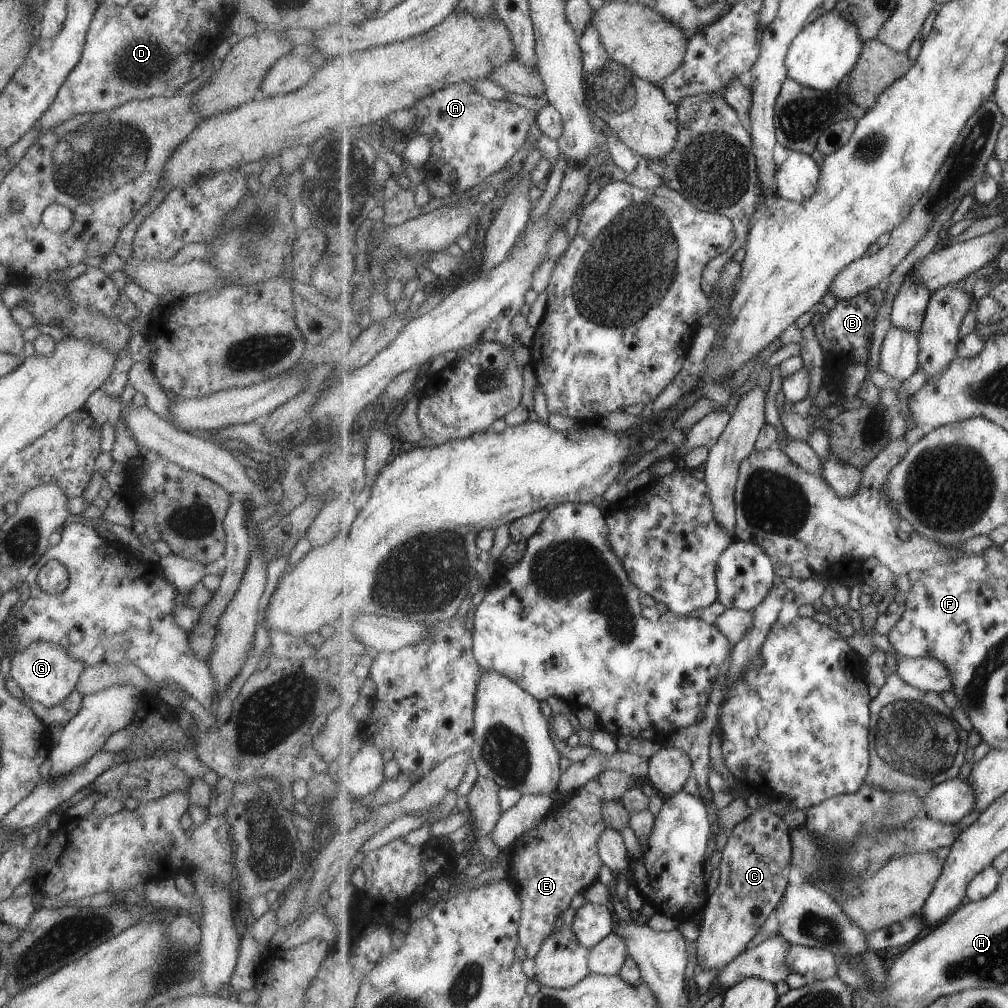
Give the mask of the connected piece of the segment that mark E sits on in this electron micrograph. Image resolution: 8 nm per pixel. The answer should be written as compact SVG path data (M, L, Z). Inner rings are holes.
M607 770L602 774L599 774L596 778L593 778L588 784L585 784L582 788L575 791L571 797L565 797L564 804L555 810L555 812L550 813L540 824L537 824L534 828L527 830L517 841L508 848L505 853L510 861L510 872L509 872L509 882L518 890L518 896L522 898L522 920L520 921L520 946L525 950L526 956L534 959L539 955L543 944L550 938L555 932L555 922L557 918L561 918L563 912L571 906L573 898L577 894L582 894L586 888L589 888L591 884L598 882L599 872L604 868L603 858L600 854L600 841L603 834L608 830L608 825L606 824L606 817L604 816L604 805L610 801L619 801L623 799L623 796L632 789L639 789L641 784L643 784L643 779L647 779L647 776L643 778L633 778L625 772L619 772L619 770Z

